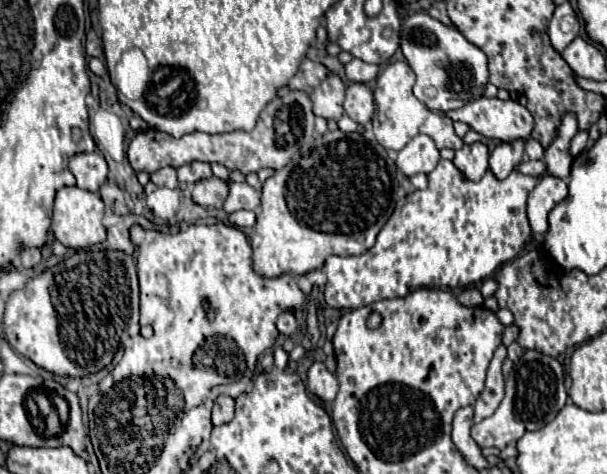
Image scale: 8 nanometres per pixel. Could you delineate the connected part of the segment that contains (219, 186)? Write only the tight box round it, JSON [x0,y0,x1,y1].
[193,178,229,208]

